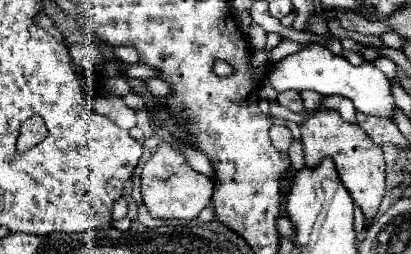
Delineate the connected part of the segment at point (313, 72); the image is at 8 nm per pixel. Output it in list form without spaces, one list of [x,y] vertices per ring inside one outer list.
[[[311,44],[303,50],[299,50],[297,54],[291,54],[285,60],[273,64],[269,74],[267,74],[267,80],[277,92],[315,90],[315,92],[325,94],[325,96],[339,94],[339,96],[349,98],[357,112],[363,112],[367,116],[381,116],[381,118],[393,120],[395,100],[393,100],[393,94],[391,94],[389,78],[379,68],[375,68],[373,64],[365,62],[365,64],[353,66],[343,56],[333,54],[331,50],[327,50],[321,44]]]

